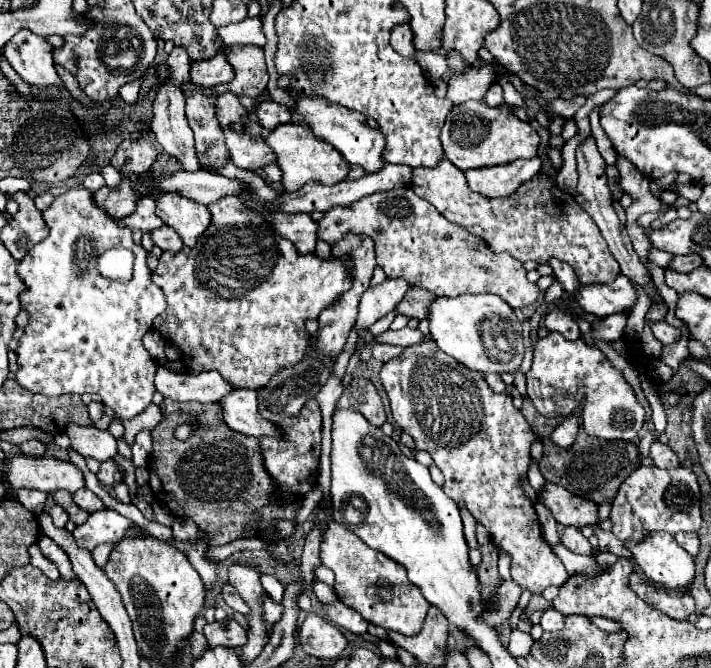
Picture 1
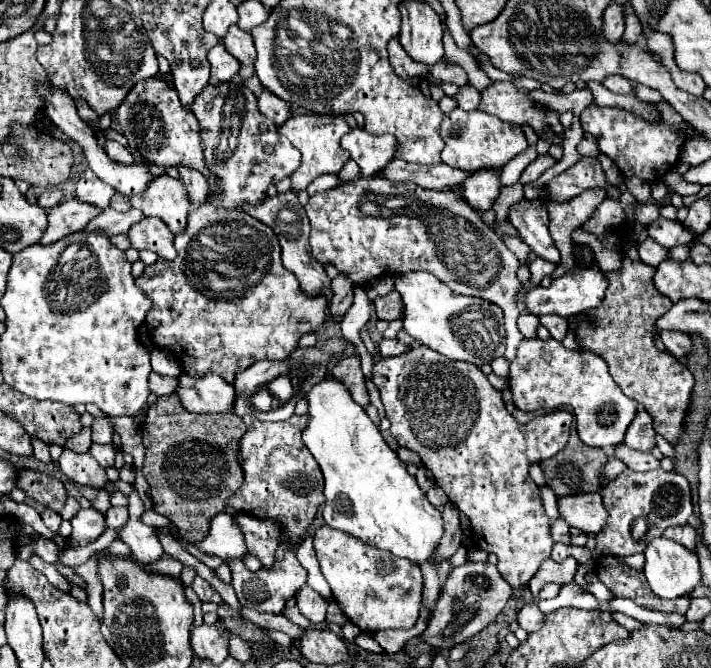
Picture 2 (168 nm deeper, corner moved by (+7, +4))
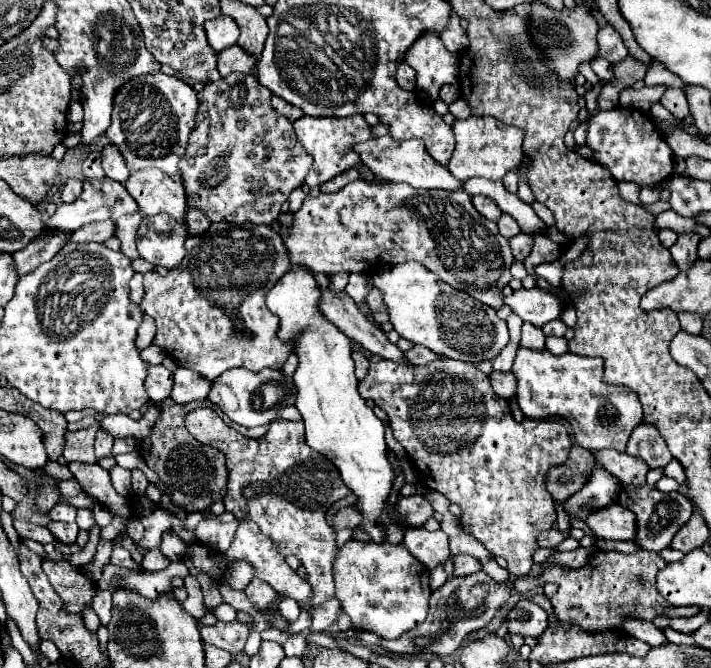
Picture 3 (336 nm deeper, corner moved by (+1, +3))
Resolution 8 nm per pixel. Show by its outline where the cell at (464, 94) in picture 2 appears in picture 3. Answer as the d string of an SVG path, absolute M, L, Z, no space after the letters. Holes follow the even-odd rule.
M465 97L455 99L455 101L449 105L449 111L451 111L457 119L465 119L465 117L471 115L471 107L469 107L469 103L465 101Z

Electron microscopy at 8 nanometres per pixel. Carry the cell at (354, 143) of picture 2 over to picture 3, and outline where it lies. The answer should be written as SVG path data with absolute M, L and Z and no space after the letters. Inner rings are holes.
M389 135L379 139L369 139L365 143L355 145L355 151L361 157L361 163L379 179L379 181L393 181L393 183L409 183L415 189L447 189L457 191L461 183L449 173L447 167L437 165L431 155L425 149L425 143L421 139L407 139L407 141L395 141Z

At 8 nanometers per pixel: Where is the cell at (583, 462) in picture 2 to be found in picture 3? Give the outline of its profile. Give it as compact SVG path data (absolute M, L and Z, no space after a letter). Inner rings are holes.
M573 443L569 459L559 467L551 467L551 471L547 473L545 479L547 491L555 501L565 503L565 499L575 495L575 491L583 489L583 483L587 483L593 469L595 469L593 453Z

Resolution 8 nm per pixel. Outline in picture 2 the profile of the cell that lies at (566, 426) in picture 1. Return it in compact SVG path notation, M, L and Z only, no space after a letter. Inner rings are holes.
M425 346L411 348L407 354L395 358L381 358L373 366L373 382L381 392L393 438L399 446L421 456L425 468L435 476L435 484L447 494L449 502L469 518L477 546L497 554L497 570L501 576L513 588L525 586L535 576L541 562L549 558L553 546L549 518L543 510L539 488L529 476L529 466L553 458L565 448L573 416L567 410L555 410L523 426L507 412L501 392L489 384L487 376L477 366L441 358L441 354Z

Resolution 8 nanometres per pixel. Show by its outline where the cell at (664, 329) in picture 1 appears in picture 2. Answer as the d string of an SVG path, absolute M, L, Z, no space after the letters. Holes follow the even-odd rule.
M661 332L661 342L665 344L665 348L677 358L681 360L683 356L687 356L693 348L691 336L683 334L683 332Z

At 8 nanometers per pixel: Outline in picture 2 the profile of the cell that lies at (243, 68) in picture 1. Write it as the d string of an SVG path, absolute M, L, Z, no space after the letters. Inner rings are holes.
M237 24L229 28L227 36L223 38L223 46L241 62L241 72L239 76L243 80L247 80L255 70L253 70L253 62L255 62L255 46L253 46L253 36L245 30L241 30Z

